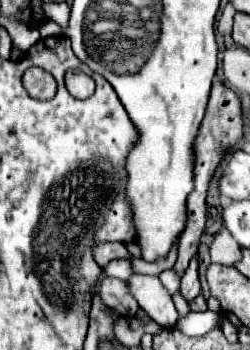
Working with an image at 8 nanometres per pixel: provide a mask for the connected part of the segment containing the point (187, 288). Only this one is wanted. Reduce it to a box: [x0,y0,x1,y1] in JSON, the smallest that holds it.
[181,257,201,301]

